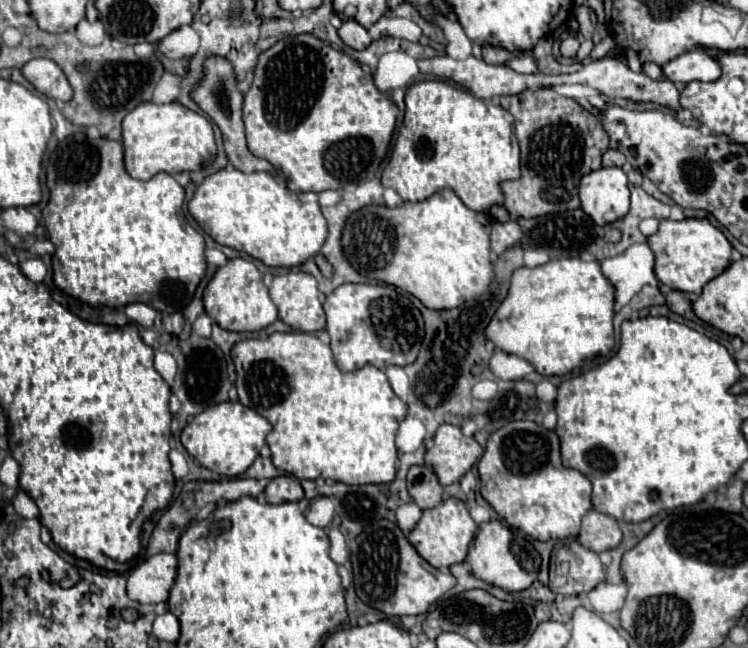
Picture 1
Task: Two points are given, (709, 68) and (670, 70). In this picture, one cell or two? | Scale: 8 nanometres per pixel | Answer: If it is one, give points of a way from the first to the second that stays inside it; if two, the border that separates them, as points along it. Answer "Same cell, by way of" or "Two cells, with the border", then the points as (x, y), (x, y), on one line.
Same cell, by way of (683, 71), (671, 68)

